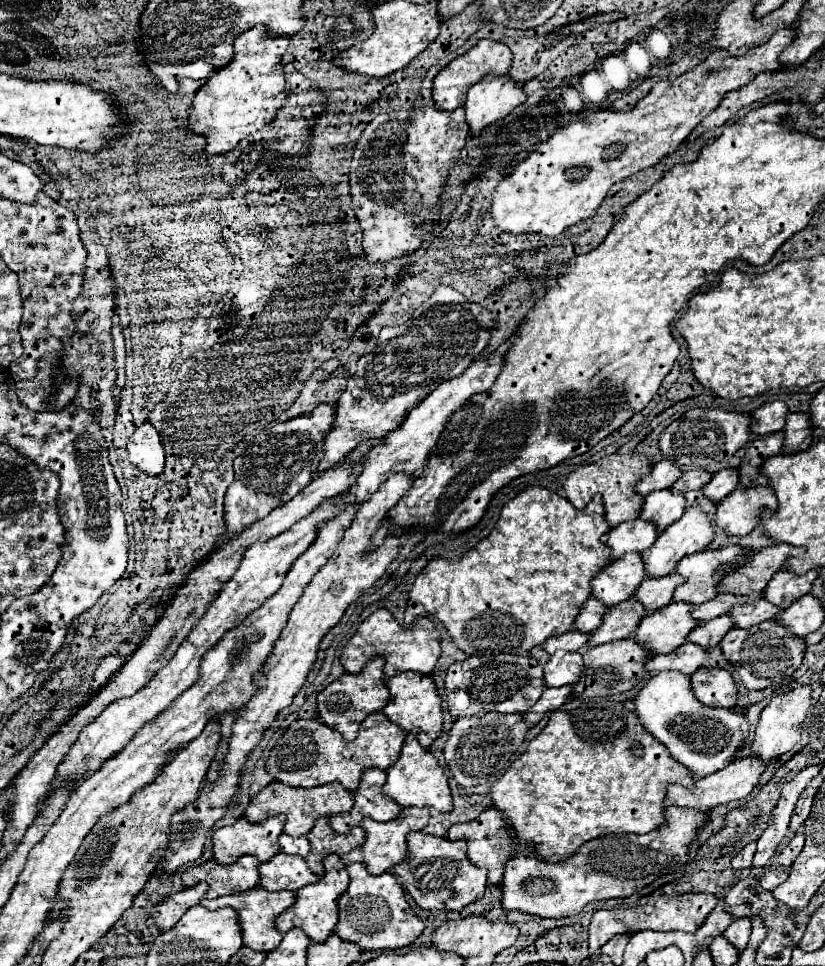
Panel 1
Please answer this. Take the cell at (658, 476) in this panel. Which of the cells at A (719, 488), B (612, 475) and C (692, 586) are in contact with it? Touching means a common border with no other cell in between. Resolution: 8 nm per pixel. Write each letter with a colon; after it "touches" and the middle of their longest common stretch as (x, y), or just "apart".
A: apart
B: touches (639, 481)
C: apart

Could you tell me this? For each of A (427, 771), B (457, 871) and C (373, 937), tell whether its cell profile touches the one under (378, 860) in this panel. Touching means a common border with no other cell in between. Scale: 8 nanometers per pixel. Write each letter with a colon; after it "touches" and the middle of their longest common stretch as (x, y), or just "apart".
A: touches (417, 806)
B: touches (407, 847)
C: touches (372, 874)

